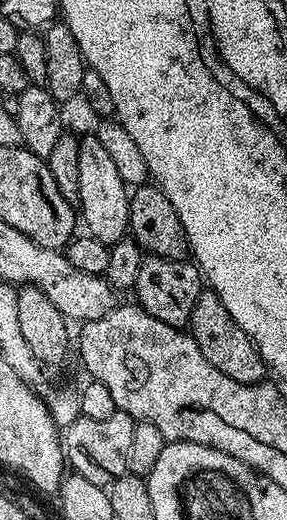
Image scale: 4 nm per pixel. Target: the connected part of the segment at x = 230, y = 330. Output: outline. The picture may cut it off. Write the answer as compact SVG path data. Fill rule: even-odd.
M203 290L199 294L195 308L191 310L187 331L199 346L199 350L203 350L203 358L207 358L207 362L211 362L211 366L215 366L215 370L223 370L223 374L227 374L227 378L235 378L235 382L240 384L260 384L266 379L267 369L259 350L251 342L249 335L234 322L231 314L227 314L227 306L223 306L223 302L211 290Z

